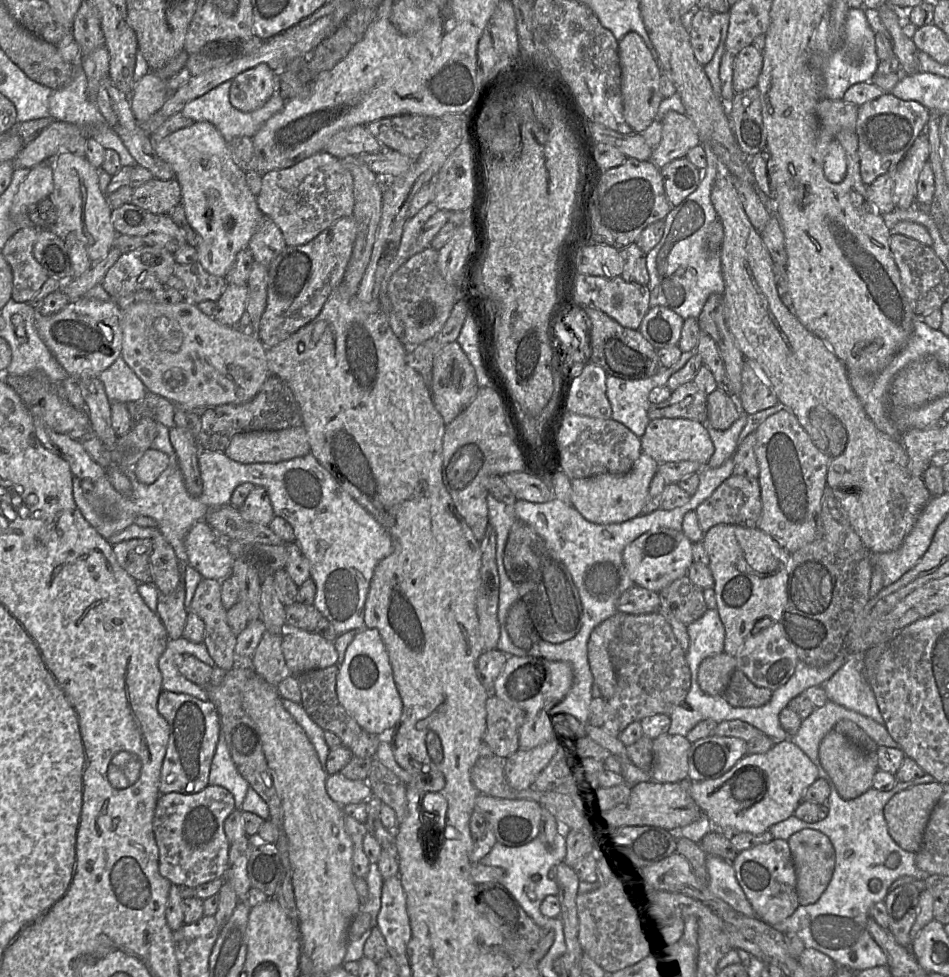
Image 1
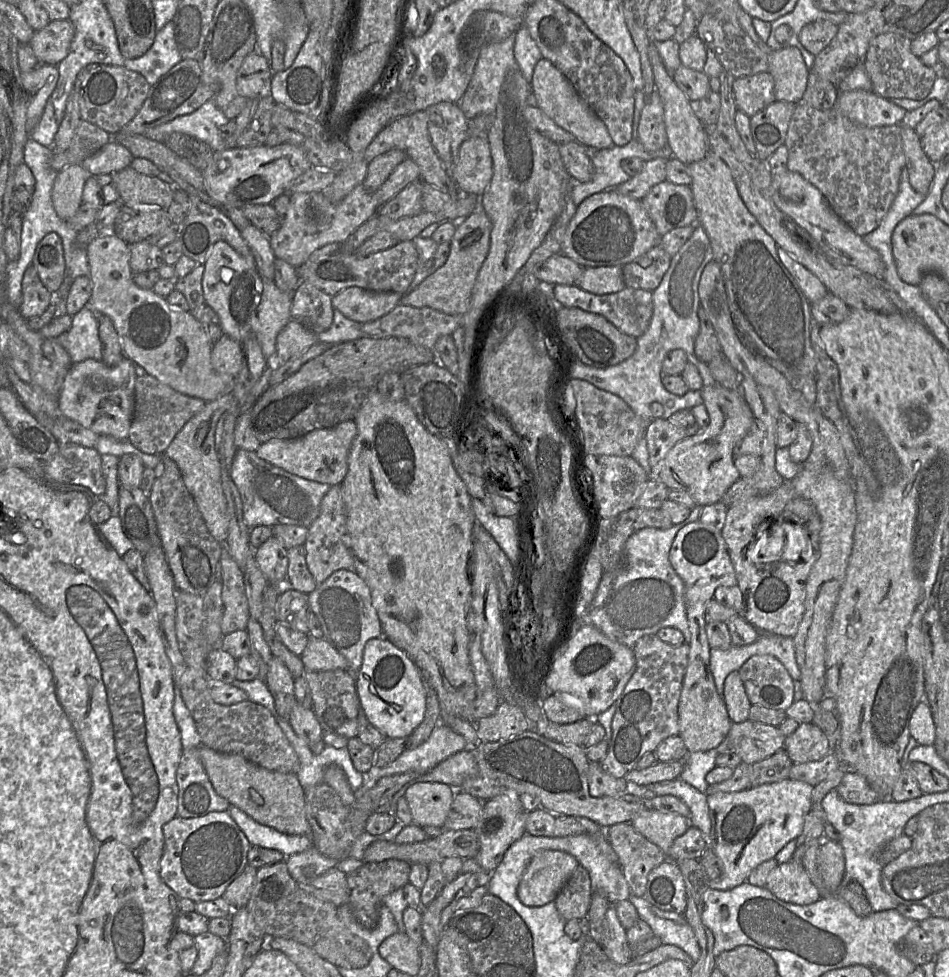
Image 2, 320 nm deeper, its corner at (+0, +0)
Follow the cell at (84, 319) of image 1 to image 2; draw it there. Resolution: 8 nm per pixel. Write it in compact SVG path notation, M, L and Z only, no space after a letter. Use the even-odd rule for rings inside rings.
M125 357L118 365L108 366L102 360L86 359L74 363L67 373L58 396L63 415L98 435L128 440L135 406L134 363Z

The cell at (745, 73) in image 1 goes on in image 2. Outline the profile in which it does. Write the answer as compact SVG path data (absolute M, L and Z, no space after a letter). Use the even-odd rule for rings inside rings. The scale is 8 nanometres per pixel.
M768 71L736 78L733 92L737 109L752 117L775 101L774 79Z

